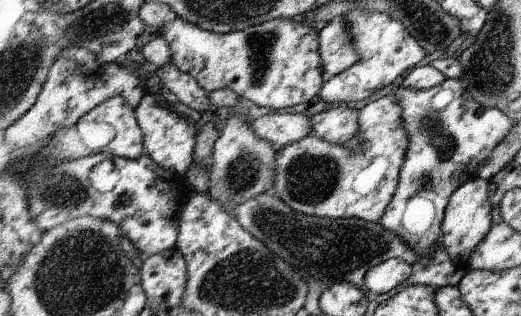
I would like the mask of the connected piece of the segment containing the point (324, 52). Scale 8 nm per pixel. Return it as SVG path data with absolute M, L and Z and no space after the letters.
M335 18L319 32L320 51L326 73L336 76L345 72L362 59L354 46L353 30L350 21Z

